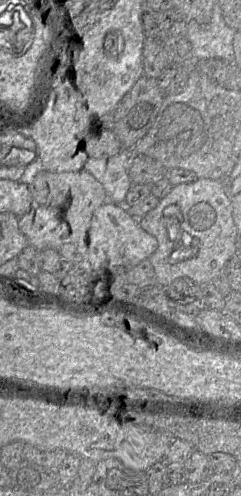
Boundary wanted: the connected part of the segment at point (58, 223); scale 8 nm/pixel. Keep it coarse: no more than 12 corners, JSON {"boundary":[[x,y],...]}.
{"boundary":[[34,205],[18,226],[38,252],[70,240],[61,209]]}

